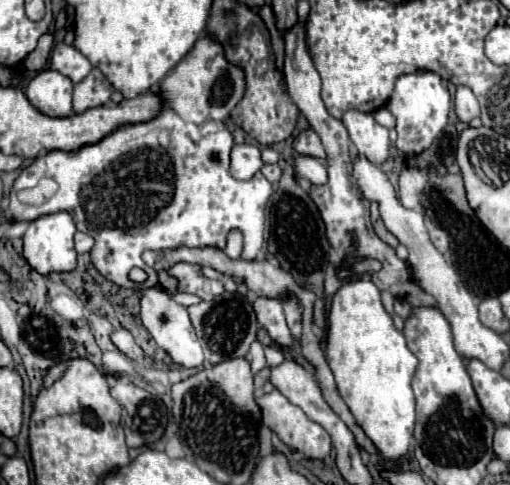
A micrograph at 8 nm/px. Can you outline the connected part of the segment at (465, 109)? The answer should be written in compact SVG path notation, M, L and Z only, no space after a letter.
M457 90L455 96L455 112L459 116L473 116L479 112L479 104L471 90Z

